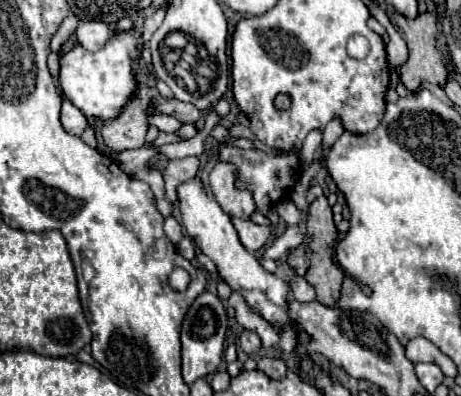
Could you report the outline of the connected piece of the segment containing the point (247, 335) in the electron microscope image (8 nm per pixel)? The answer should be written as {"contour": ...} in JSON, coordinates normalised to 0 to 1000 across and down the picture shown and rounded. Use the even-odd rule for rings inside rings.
{"contour":[[[527,836],[518,851],[518,866],[536,896],[553,896],[566,881],[566,856],[553,836]]]}

